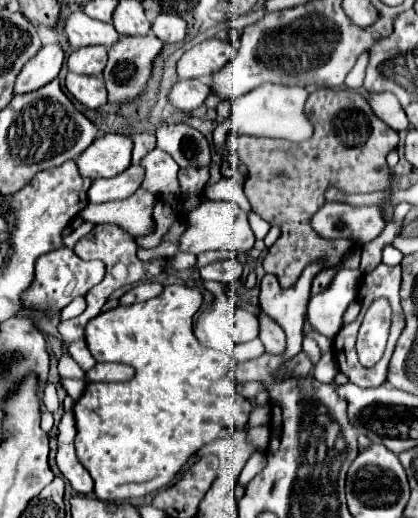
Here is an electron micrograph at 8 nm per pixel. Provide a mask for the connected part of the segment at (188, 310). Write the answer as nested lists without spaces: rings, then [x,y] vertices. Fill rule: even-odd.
[[[170,284],[164,292],[152,300],[118,306],[98,314],[86,324],[84,336],[90,354],[96,362],[122,362],[136,368],[136,376],[128,382],[90,382],[84,394],[74,404],[76,418],[76,454],[94,480],[94,492],[100,500],[124,502],[156,492],[172,480],[172,476],[186,464],[186,460],[204,444],[228,436],[234,428],[248,424],[252,404],[240,394],[226,398],[212,396],[210,384],[218,380],[218,366],[226,364],[226,358],[204,348],[192,332],[194,314],[202,304],[200,290]]]

